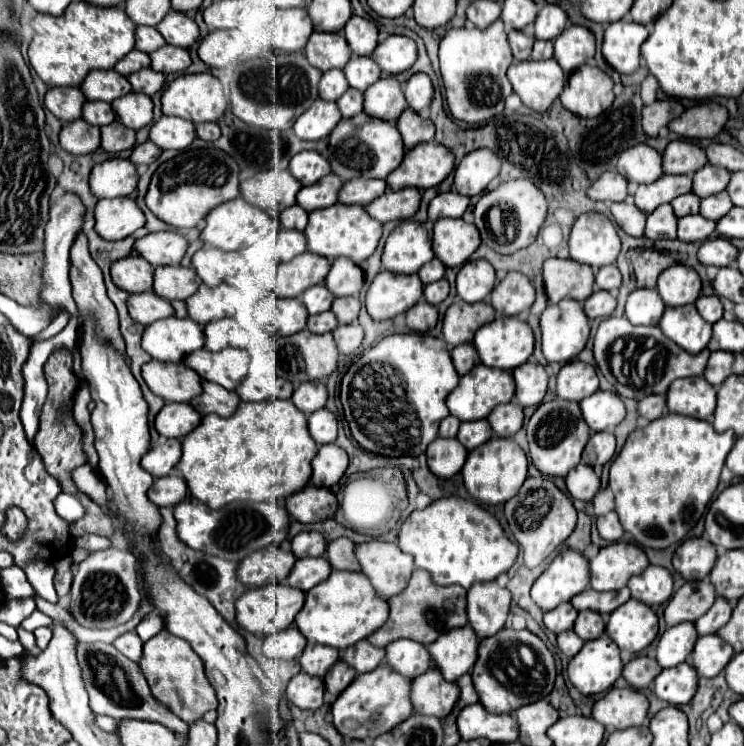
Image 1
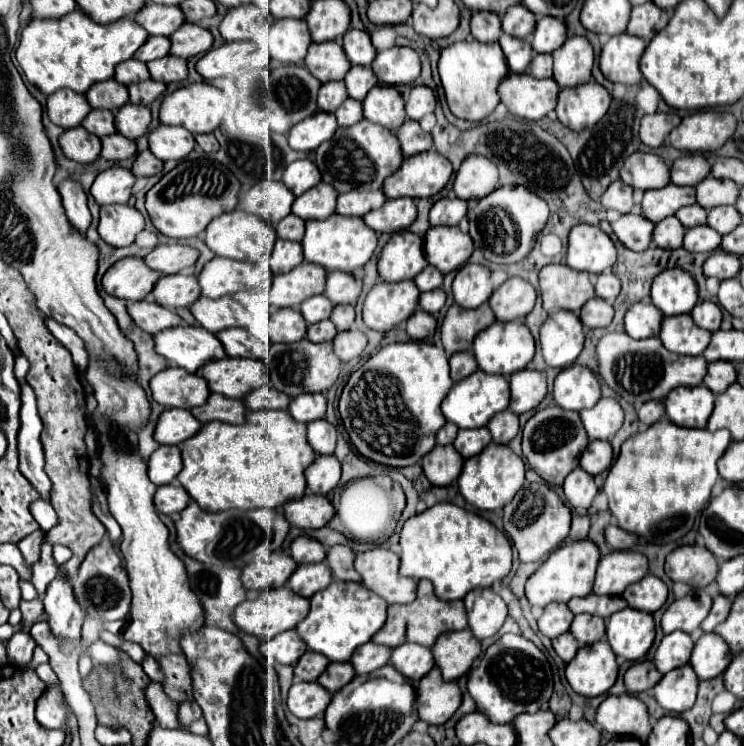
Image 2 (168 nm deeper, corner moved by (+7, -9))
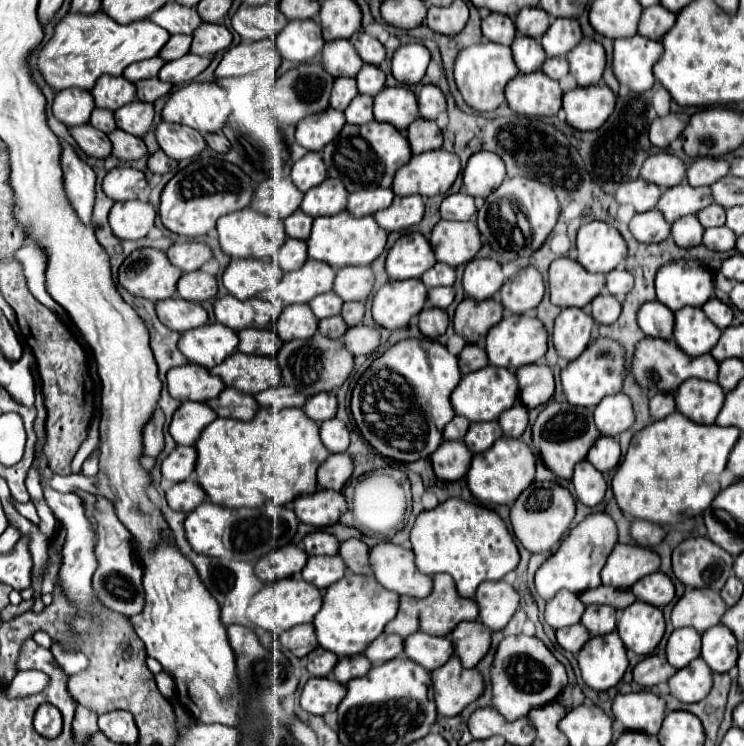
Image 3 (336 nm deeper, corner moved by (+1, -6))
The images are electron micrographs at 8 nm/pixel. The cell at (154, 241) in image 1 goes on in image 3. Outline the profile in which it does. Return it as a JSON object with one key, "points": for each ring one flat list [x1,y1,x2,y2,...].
{"points":[[189,241,189,243,171,245,167,249,167,257,175,267,183,271,193,271,193,269,199,269,205,261,209,261,213,257,213,251,205,243]]}

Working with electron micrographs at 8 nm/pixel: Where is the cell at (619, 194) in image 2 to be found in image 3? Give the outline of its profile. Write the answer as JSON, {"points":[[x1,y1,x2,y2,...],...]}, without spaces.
{"points":[[645,179,627,181,615,193,615,199,619,203,633,205,637,213,651,211,657,205,657,199,659,197,661,197,661,187,657,187,655,183,649,183]]}

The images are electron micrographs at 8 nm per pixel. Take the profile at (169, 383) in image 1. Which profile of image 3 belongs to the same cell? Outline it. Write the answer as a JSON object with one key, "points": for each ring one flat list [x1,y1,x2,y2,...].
{"points":[[189,363,169,369,167,389,179,401,209,401,225,389,225,383,217,375,211,375,209,369]]}

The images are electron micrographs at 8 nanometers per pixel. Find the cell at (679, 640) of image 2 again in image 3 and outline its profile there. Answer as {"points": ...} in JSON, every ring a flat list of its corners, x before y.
{"points":[[693,627,675,629,667,641,667,659,675,669,687,667,701,653,701,635]]}

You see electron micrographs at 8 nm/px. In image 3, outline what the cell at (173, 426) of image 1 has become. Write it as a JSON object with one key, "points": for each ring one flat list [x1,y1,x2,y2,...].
{"points":[[183,401,173,413,169,433,177,445,195,445,205,425,215,421,217,413,207,403]]}

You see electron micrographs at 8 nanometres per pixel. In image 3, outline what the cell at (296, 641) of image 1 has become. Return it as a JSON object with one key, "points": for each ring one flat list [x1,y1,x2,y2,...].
{"points":[[307,623,305,627,293,627,293,631,285,631,279,637,279,641,285,649,289,649,297,657,309,655,319,645,317,635,315,635,315,627,311,623]]}

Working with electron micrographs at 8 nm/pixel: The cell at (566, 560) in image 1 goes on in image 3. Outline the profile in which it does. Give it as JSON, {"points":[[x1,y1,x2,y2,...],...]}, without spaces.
{"points":[[595,511,587,515,577,527,569,531,569,535,561,541,559,549,537,569,535,587,539,595,549,601,555,597,559,589,569,589,573,593,583,593,587,589,595,589,601,585,601,569,617,545,617,525,605,511]]}

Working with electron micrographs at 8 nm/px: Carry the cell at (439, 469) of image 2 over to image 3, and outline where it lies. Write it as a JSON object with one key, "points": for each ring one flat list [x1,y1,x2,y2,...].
{"points":[[443,441,441,447,431,455,433,471,441,481,457,481,469,471,473,453,463,441]]}

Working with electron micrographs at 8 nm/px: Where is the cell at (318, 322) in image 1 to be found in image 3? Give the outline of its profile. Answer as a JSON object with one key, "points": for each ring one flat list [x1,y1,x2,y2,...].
{"points":[[341,315,327,317,327,319,319,321,319,333,321,335,329,335,329,339,339,339,339,337,345,335,345,331,347,331,347,325,341,319]]}

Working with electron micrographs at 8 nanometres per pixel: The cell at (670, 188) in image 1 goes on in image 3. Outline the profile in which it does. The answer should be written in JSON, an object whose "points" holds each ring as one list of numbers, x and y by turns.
{"points":[[683,181,663,191,657,207,669,223,675,223,677,219,697,213,703,207,709,207,711,203,713,203,711,187,691,187,687,181]]}

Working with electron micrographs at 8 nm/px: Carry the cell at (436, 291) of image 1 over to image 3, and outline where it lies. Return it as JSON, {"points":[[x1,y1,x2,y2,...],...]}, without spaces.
{"points":[[433,287,433,289,429,289,427,305,429,307,447,309,453,303,453,297,455,297,455,289,453,287]]}

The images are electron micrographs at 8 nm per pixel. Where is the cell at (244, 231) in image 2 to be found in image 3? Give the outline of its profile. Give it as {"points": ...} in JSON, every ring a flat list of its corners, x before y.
{"points":[[245,207,237,213,229,213,217,221,217,233,223,253,229,257,255,257,255,259,273,259,281,245,285,243,287,235,283,229,281,219,269,219,267,215,261,215,253,211,251,207]]}

